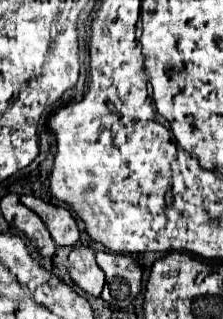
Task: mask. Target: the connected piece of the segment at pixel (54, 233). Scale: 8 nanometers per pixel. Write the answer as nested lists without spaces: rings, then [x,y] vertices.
[[[19,196],[19,200],[43,220],[57,246],[73,246],[79,240],[77,222],[67,208],[49,204],[35,196]]]

